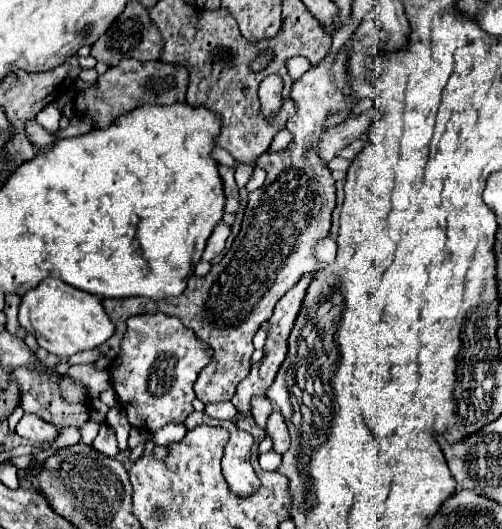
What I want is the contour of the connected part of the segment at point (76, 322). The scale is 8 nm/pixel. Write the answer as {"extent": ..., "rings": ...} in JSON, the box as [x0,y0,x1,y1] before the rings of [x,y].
{"extent":[18,279,114,357],"rings":[[[44,279],[36,289],[30,289],[18,309],[20,325],[32,333],[42,349],[58,357],[70,357],[78,351],[94,349],[114,335],[114,323],[102,307],[102,299],[60,281]]]}

